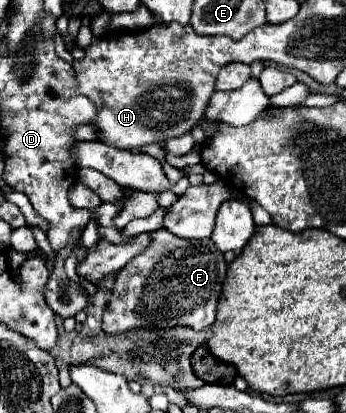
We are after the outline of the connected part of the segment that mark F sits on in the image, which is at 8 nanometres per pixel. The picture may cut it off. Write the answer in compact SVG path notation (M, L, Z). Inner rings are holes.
M166 228L148 234L148 248L116 274L116 288L112 288L112 296L108 298L102 330L110 336L134 328L186 326L192 330L208 330L216 320L216 304L226 278L222 252L208 238L186 240Z

